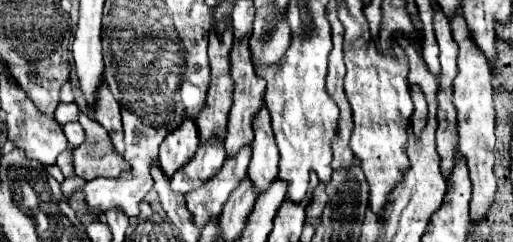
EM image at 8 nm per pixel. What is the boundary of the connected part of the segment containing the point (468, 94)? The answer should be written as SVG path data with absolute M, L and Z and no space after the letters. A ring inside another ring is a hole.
M462 16L452 20L452 34L460 48L458 52L458 76L454 78L454 106L458 110L458 152L464 156L468 174L472 180L472 202L470 202L470 218L472 224L482 220L496 194L496 176L494 176L494 124L496 124L496 110L494 110L494 88L492 88L492 74L488 72L488 62L480 52L476 52L476 44L468 36L468 26L464 24Z

